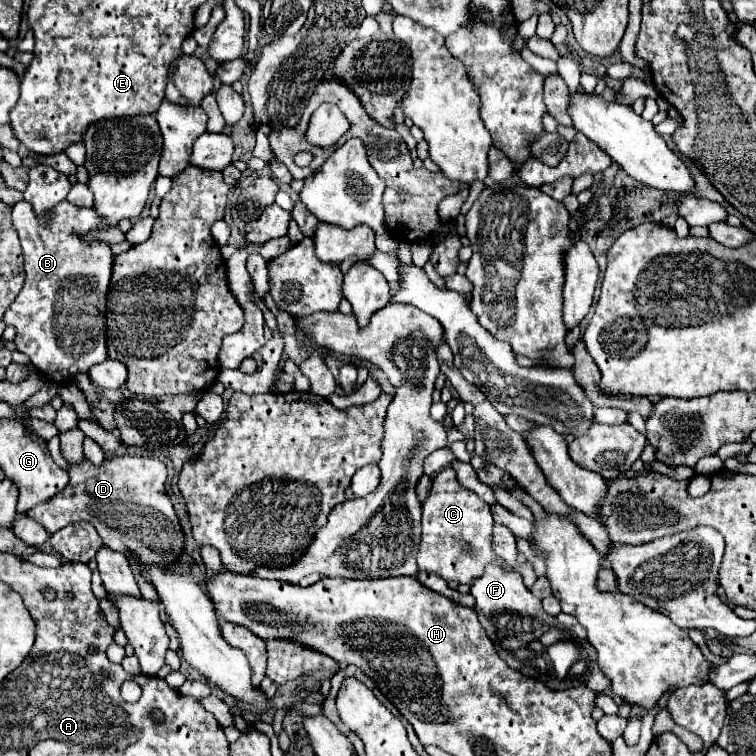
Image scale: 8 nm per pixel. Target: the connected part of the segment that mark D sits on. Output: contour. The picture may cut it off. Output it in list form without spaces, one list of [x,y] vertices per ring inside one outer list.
[[[121,455],[121,457],[107,457],[99,467],[93,465],[89,459],[83,459],[81,463],[69,463],[69,485],[79,489],[63,489],[57,493],[57,497],[51,497],[51,505],[39,503],[35,509],[29,511],[29,517],[37,519],[47,533],[55,533],[63,529],[69,523],[77,521],[91,521],[101,535],[103,543],[115,551],[121,553],[135,553],[141,559],[141,569],[149,567],[151,563],[161,563],[163,567],[173,567],[175,559],[179,557],[183,549],[183,531],[179,525],[179,519],[175,515],[173,503],[165,493],[165,479],[167,479],[167,467],[163,461],[153,457],[133,457],[133,455]]]

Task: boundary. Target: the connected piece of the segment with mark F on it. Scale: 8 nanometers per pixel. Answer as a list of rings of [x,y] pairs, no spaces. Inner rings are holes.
[[[491,561],[491,565],[487,565],[487,569],[475,577],[475,581],[471,581],[469,585],[469,593],[475,597],[475,607],[481,615],[485,617],[495,617],[497,613],[519,613],[519,615],[527,615],[527,617],[537,617],[549,625],[555,623],[555,617],[547,615],[541,607],[541,599],[537,599],[523,583],[523,577],[521,573],[517,571],[507,571],[499,565],[499,561]]]

